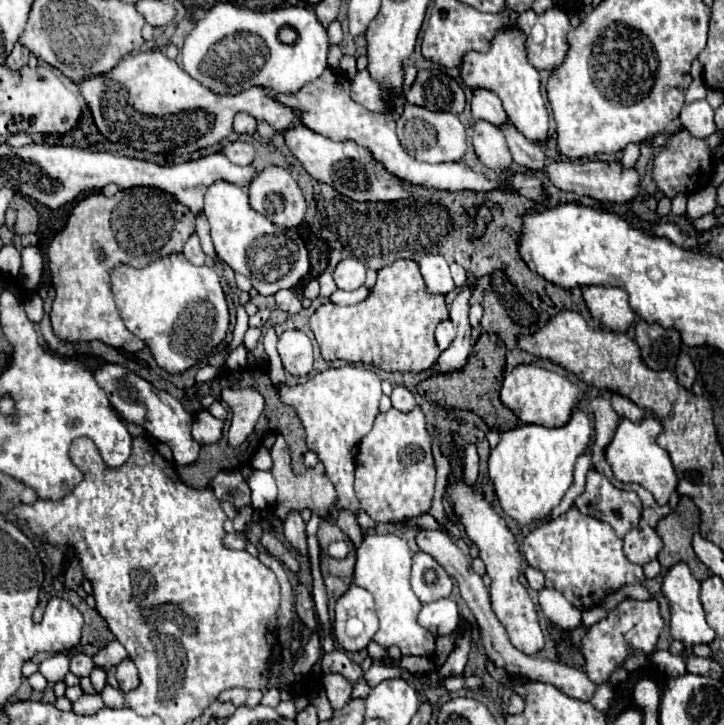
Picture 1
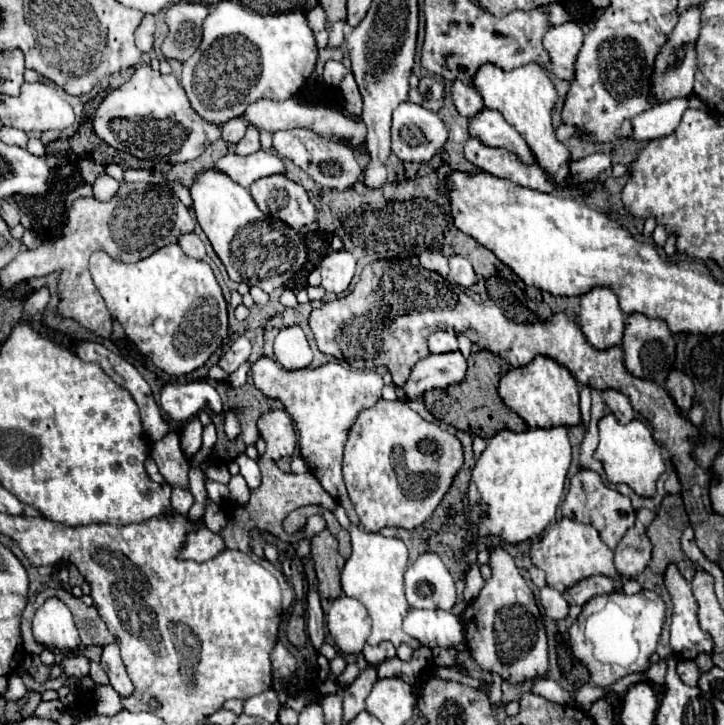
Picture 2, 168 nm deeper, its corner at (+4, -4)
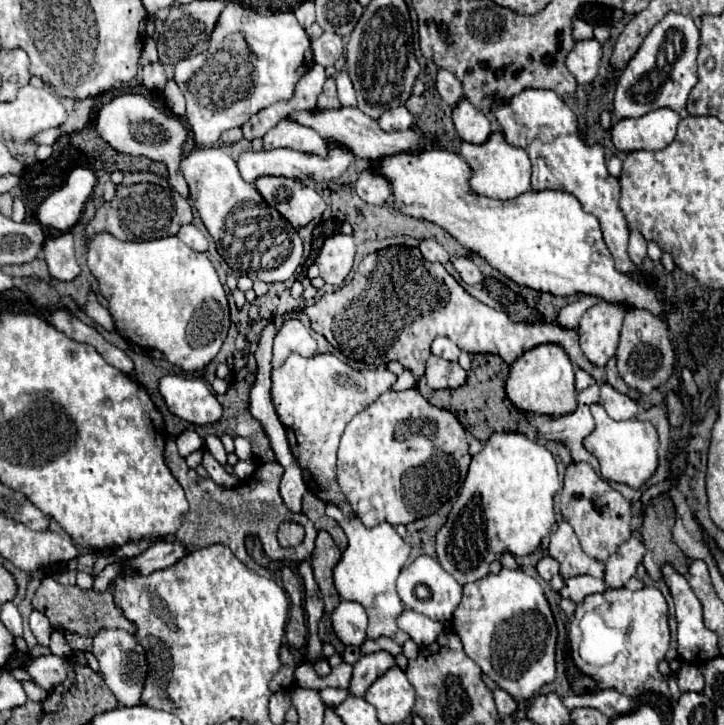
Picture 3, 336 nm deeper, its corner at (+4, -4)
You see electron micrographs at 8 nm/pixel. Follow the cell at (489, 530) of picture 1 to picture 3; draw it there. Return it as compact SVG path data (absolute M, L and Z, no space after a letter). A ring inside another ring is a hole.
M502 568L498 574L488 574L464 586L464 596L454 610L452 624L466 654L518 702L526 702L556 678L556 622L542 586L522 570Z

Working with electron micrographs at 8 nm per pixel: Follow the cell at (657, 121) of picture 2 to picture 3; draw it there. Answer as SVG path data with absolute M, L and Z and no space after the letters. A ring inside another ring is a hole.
M660 108L640 118L618 120L612 126L612 142L622 152L662 150L674 140L678 122L680 116L670 108Z

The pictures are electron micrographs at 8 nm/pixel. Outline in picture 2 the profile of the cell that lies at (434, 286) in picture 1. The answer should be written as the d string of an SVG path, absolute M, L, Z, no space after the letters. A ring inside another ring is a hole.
M422 252L420 254L420 264L430 272L440 274L442 278L448 276L448 260L438 252Z

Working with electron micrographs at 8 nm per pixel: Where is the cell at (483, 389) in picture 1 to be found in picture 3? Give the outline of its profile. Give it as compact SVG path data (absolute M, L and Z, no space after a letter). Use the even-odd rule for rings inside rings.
M476 354L476 370L472 368L468 374L468 382L456 390L436 390L428 400L438 408L446 408L460 418L466 430L480 442L486 442L492 432L520 432L530 440L538 438L538 430L526 420L524 412L520 412L504 392L504 382L508 378L508 364L496 354Z

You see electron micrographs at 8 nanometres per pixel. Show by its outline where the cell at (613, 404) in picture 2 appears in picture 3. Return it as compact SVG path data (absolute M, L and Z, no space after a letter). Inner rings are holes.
M610 384L600 386L600 404L608 412L608 416L614 420L630 420L640 410L638 402L634 402L630 396L618 392Z

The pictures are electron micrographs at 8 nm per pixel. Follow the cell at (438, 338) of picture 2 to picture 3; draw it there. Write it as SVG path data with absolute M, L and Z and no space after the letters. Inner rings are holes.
M436 338L432 342L432 354L434 356L440 356L444 360L458 360L458 354L460 354L460 348L450 340L450 338Z

